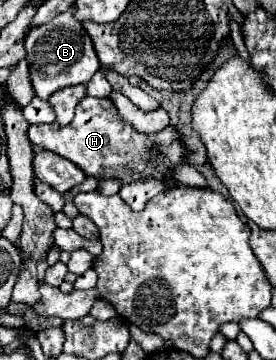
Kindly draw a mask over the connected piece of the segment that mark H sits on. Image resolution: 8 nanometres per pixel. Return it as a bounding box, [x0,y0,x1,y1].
[29,97,189,189]

